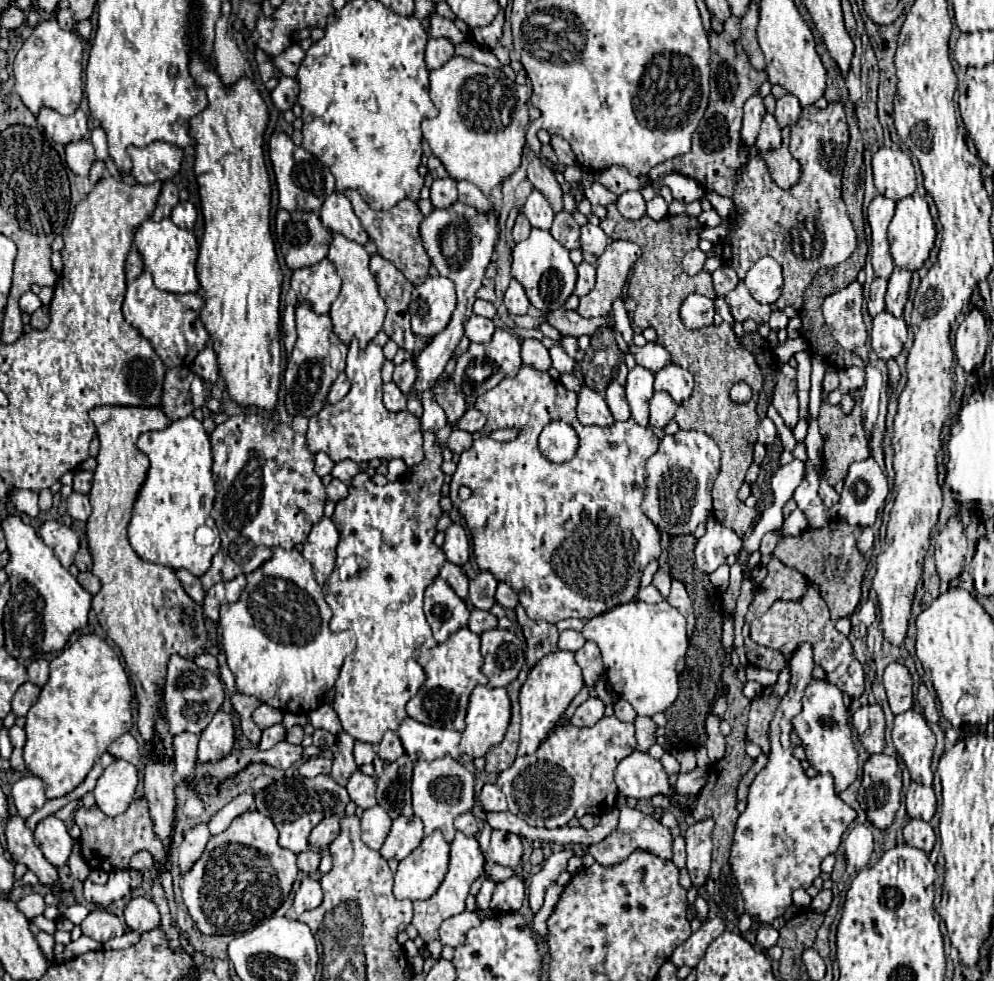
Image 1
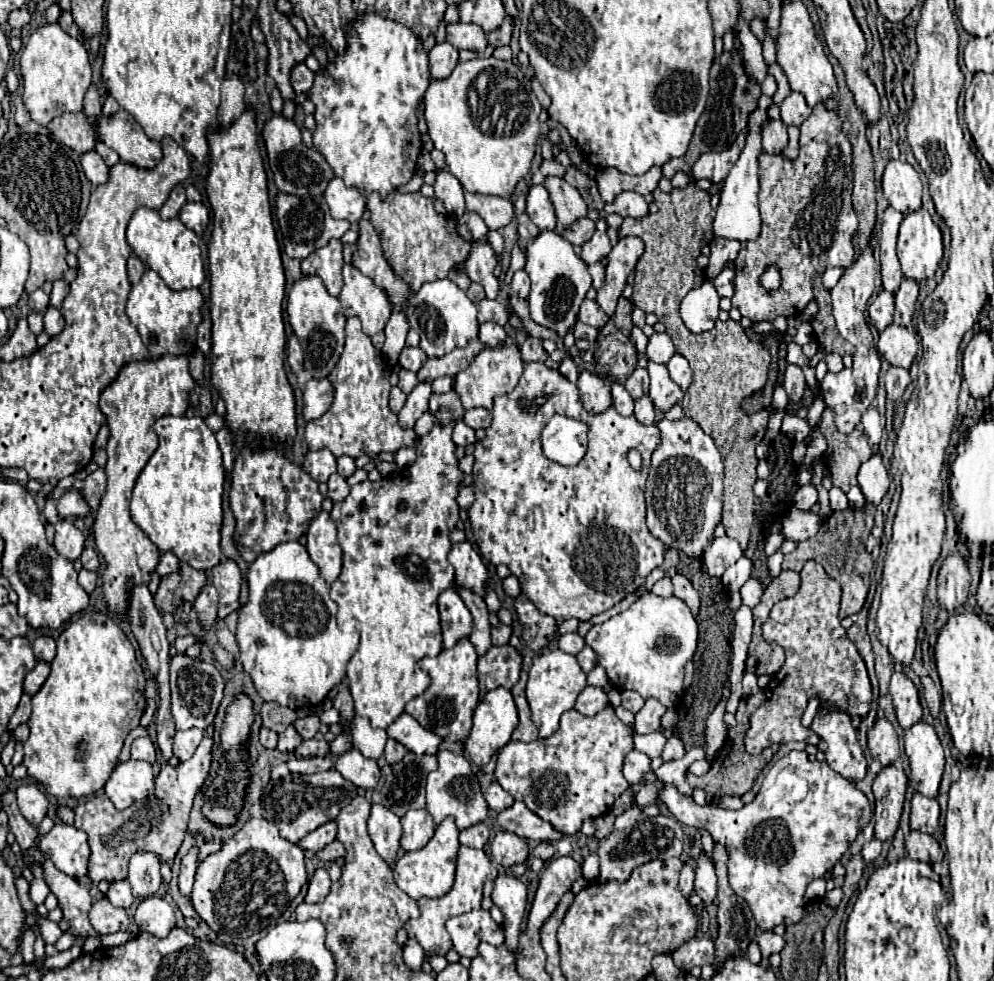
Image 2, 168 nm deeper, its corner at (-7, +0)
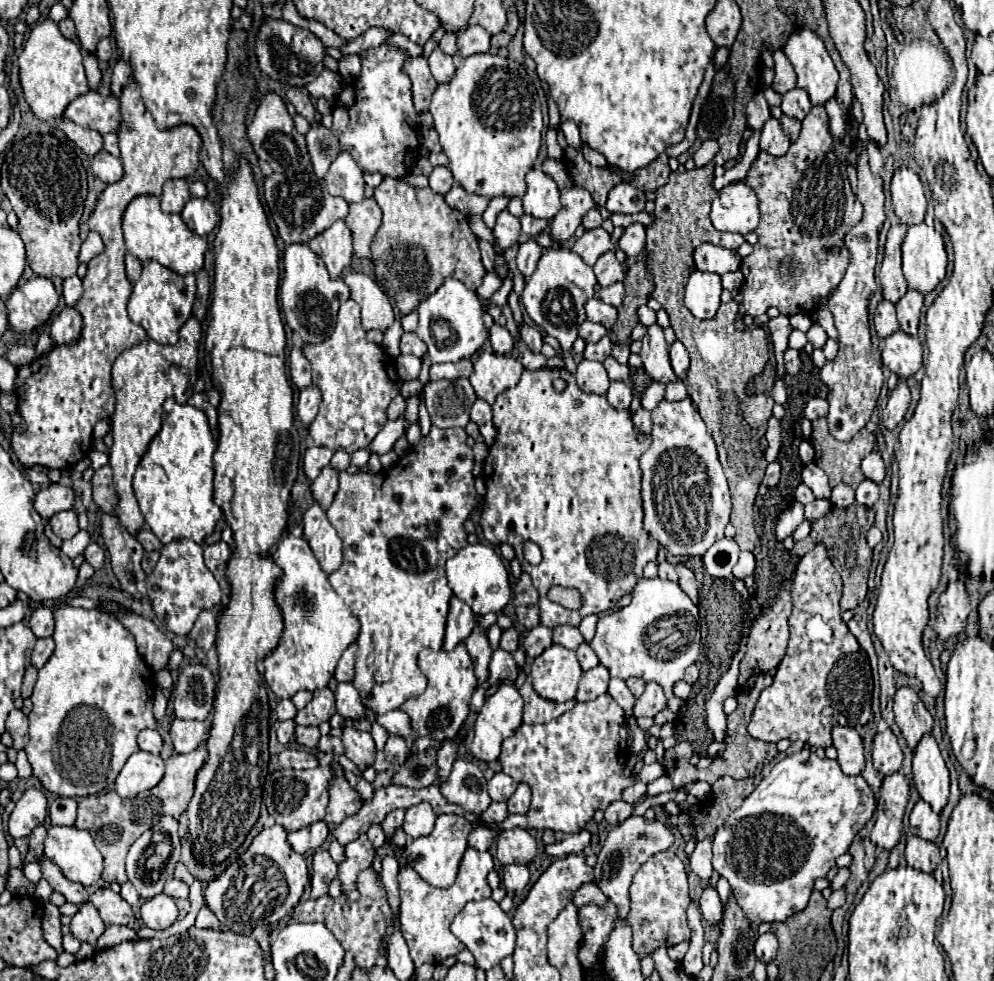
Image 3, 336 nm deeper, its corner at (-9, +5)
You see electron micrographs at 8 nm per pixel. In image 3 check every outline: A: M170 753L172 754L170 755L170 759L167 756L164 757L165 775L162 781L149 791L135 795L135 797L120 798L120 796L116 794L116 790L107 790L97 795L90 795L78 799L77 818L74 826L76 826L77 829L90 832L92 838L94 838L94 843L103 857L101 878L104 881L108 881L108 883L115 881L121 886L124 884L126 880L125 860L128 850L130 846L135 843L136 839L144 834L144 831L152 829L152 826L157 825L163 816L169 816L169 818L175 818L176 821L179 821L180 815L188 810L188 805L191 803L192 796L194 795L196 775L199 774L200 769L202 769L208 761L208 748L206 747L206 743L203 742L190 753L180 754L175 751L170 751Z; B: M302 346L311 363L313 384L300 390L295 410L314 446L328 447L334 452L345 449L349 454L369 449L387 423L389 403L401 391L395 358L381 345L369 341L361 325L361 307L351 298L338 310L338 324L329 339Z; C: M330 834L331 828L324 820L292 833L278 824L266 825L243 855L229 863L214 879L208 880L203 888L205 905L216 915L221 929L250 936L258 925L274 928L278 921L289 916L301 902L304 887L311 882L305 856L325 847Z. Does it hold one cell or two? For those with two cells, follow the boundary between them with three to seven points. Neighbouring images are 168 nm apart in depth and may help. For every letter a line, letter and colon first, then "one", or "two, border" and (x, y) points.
A: one
B: two, border (313, 384), (320, 391), (321, 403), (317, 413), (306, 426)
C: two, border (288, 833), (286, 837), (287, 842), (297, 852), (305, 855)

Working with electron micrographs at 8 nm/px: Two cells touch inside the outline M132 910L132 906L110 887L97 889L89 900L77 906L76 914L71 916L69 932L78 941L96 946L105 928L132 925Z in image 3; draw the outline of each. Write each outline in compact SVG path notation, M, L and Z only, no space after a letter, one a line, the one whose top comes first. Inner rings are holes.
M110 887L97 889L89 900L96 907L105 928L114 925L132 925L134 916L132 906L122 899L119 893L114 893Z
M90 900L77 906L77 912L69 924L69 932L80 942L90 943L96 946L98 937L104 933L105 925L98 914L96 907Z

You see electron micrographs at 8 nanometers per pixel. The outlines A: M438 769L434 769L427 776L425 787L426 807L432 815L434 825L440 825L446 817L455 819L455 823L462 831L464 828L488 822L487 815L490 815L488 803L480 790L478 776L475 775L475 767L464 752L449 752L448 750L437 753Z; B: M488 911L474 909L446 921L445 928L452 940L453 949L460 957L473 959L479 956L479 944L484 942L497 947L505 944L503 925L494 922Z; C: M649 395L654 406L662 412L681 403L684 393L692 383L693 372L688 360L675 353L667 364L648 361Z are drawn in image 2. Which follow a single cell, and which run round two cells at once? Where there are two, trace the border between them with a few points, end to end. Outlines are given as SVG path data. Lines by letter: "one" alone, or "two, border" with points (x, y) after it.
A: one
B: one
C: two, border (667, 364), (669, 377), (684, 391)

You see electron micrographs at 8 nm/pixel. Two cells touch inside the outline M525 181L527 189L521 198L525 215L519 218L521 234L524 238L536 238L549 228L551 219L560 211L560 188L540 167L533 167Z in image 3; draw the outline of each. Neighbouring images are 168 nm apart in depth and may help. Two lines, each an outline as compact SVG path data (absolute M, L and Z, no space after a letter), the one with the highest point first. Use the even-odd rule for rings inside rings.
M540 167L526 174L526 193L522 196L524 214L551 222L560 211L560 188L557 182L545 175Z
M528 214L522 215L519 220L521 221L521 234L524 238L536 238L550 226L549 221L537 219Z

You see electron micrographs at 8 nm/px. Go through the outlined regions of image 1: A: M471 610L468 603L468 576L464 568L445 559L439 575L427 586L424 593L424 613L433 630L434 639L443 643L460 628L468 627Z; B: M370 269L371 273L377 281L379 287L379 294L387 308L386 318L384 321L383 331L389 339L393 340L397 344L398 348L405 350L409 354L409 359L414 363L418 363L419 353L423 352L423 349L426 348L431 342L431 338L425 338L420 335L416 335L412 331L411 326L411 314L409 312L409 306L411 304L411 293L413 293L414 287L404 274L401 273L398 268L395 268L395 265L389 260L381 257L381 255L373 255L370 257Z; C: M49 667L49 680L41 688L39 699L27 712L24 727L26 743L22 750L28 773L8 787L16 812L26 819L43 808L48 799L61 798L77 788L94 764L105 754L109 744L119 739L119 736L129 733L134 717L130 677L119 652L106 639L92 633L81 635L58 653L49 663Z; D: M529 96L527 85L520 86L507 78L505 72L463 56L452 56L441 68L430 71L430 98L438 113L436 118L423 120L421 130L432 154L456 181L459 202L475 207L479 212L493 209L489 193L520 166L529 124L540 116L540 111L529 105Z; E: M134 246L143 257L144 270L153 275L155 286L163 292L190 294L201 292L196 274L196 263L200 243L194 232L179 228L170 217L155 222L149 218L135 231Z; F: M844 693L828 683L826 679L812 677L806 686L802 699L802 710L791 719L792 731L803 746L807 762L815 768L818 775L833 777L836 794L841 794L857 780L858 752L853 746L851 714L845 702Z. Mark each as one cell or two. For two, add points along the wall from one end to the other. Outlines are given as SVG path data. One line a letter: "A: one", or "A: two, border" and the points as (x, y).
A: two, border (437, 575), (440, 575), (458, 595), (467, 601)
B: one
C: two, border (28, 773), (37, 775), (46, 784), (44, 793), (47, 799)
D: two, border (456, 181), (458, 179), (470, 181), (487, 197)
E: one
F: one

